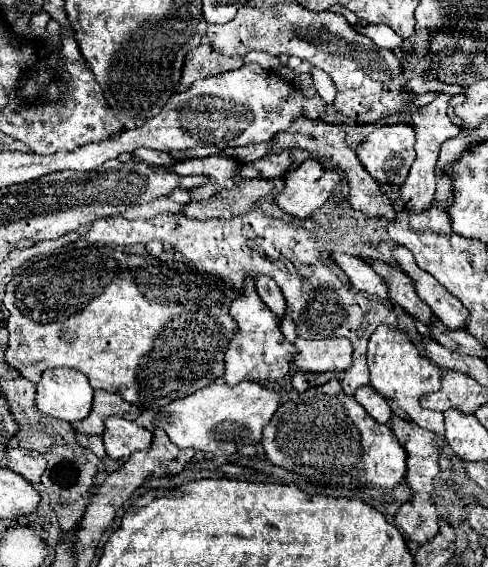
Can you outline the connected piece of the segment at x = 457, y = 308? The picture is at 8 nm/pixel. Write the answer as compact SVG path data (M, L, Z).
M397 245L393 249L393 257L401 265L401 269L415 281L417 295L425 299L425 303L433 309L437 319L441 319L441 323L449 331L465 329L465 323L469 319L469 309L457 297L453 297L445 287L441 287L437 279L433 279L433 275L419 269L417 263L413 263L413 257L409 255L409 251L405 251L405 247Z

